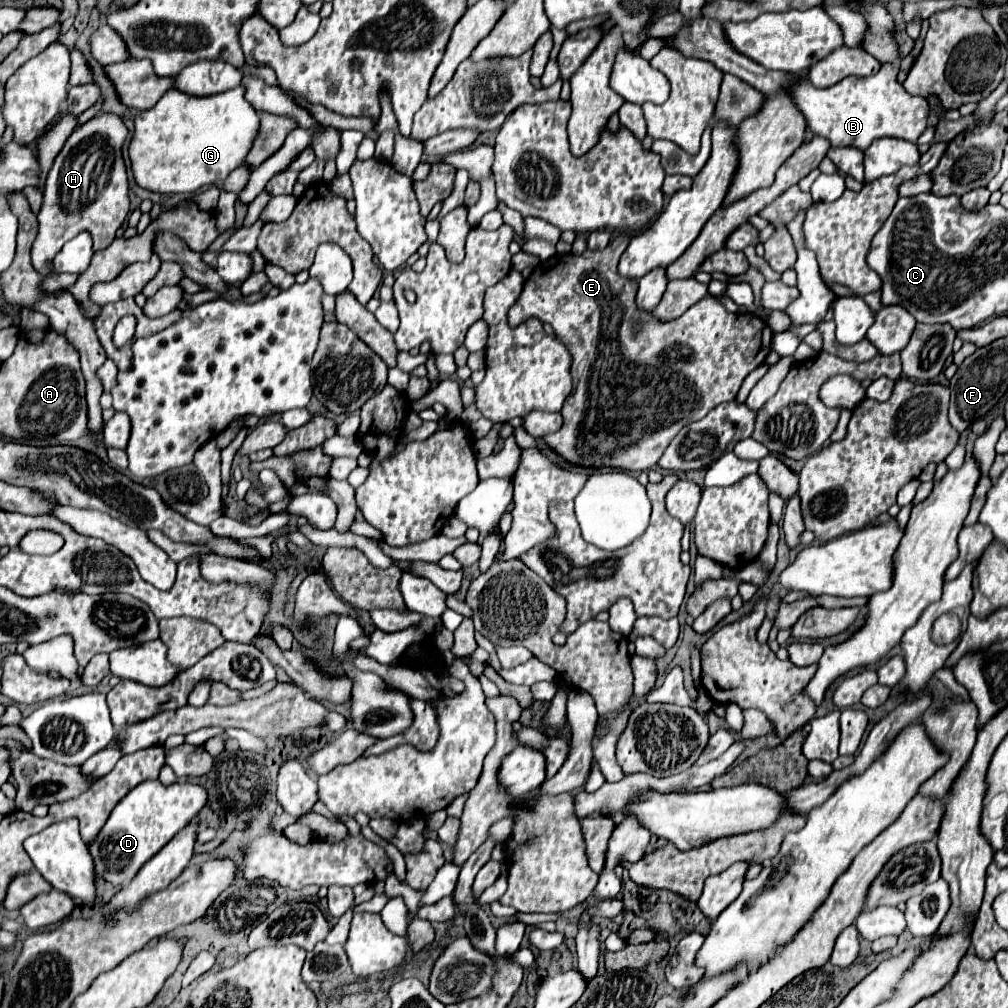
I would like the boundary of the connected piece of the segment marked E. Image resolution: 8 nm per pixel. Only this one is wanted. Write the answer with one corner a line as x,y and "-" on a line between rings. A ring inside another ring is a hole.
621,233
619,237
615,237
605,249
601,251
585,251
581,255
555,255
543,263
539,263
533,273
529,275
529,279
525,281
525,287
523,287
523,293
519,295
519,299
513,303
513,307
509,309
507,313
507,321
511,327
517,327
521,325
523,321
527,321
529,317
535,317
539,321
545,321
553,327
555,331
555,337
571,351
573,355
573,365
571,365
571,375
573,375
573,393
567,397
563,409
561,409
561,415
563,415
563,425
557,433
551,433
545,437
545,443
549,445
549,449
553,449
557,455
561,455
561,459
571,465
571,467
577,467
577,469
587,469
587,467
593,467
593,469
599,469
599,467
613,467
613,469
621,469
621,471
649,471
651,467
657,465
661,453
667,449
667,445
671,443
671,439
685,427
685,425
691,425
699,419
703,419
711,409
715,409
719,403
725,403
725,401
733,401
737,397
737,391
743,383
743,379
753,371
757,369
765,357
769,355
771,351
771,339
773,339
773,331
769,329
769,325
751,315
751,313
743,313
743,315
731,315
725,311
723,303
717,299
717,297
705,297
701,299
697,305
693,305
689,311
685,311
681,317
677,319
671,319
671,321
659,321
653,313
647,313
643,309
637,307
635,303
635,295
637,295
637,281
635,279
625,279
617,273
617,265
619,265
619,257
621,253
627,249
629,245
629,235
627,233

